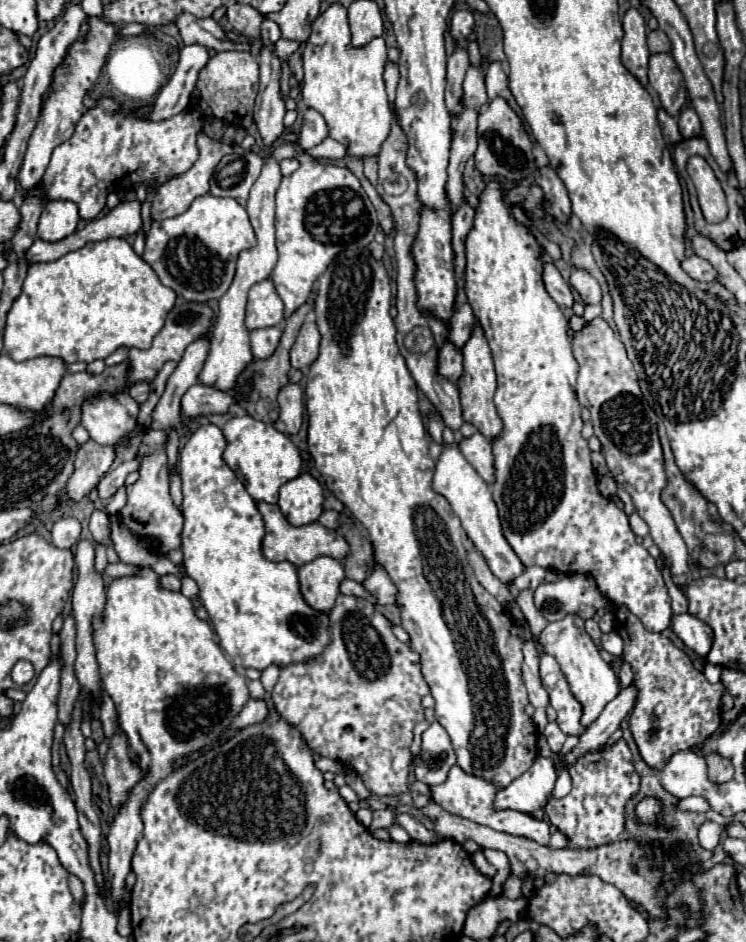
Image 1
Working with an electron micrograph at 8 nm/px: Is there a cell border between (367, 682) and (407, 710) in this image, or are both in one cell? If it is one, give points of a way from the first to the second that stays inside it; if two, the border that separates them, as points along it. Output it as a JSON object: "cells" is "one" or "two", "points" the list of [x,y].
{"cells":"one","points":[[401,695]]}

